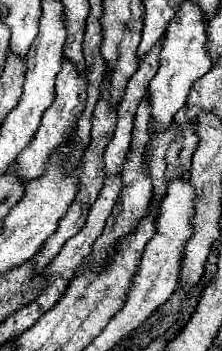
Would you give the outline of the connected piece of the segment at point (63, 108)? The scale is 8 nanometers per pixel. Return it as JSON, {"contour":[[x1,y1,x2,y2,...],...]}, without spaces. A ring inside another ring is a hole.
{"contour":[[64,58,62,60,62,70,58,72,56,76,56,98,52,102,52,106,44,112,42,116,42,124,34,136,34,140,26,146,26,150,22,150,18,154,18,162,16,162,16,168,18,168,18,174,20,178,24,178,26,182,32,180,32,178,38,178,38,174,44,172,44,164,46,164,46,158,50,156,50,152,60,146,66,138,66,134,70,132,70,128,76,124,80,112,84,110,86,106,86,90,88,90,88,68,80,70,72,60]]}

